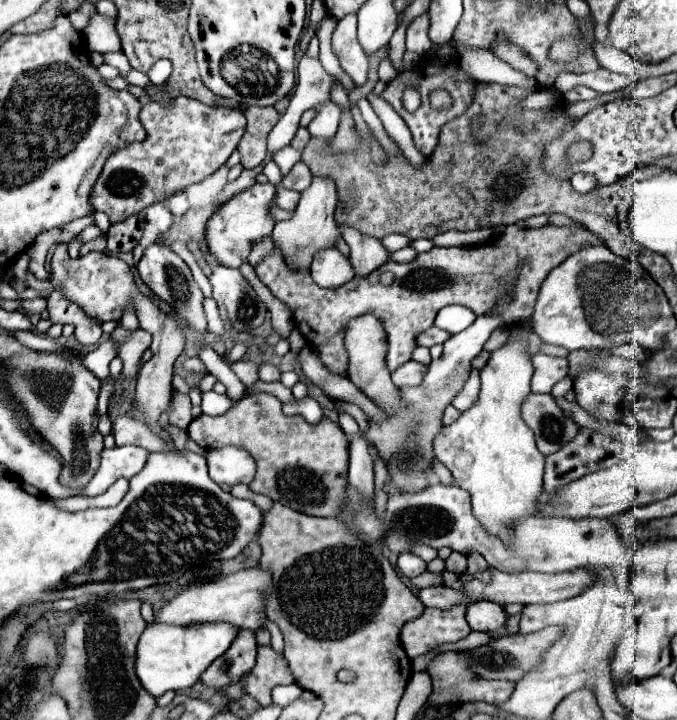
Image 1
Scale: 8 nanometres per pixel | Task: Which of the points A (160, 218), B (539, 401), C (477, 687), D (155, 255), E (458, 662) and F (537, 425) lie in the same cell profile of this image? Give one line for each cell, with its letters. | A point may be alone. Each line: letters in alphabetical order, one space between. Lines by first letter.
A
B F
C E
D

